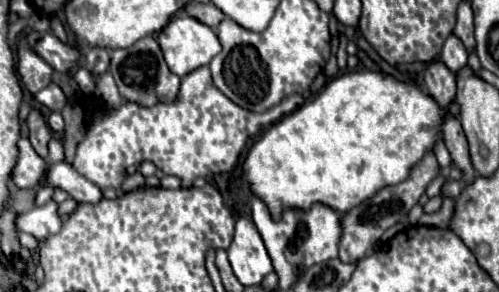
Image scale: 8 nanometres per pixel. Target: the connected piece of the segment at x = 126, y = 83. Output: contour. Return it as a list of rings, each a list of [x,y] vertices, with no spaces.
[[[152,35],[136,41],[128,49],[112,49],[110,59],[112,59],[110,73],[116,79],[120,95],[126,101],[134,101],[134,103],[140,103],[144,107],[152,107],[156,103],[162,103],[162,101],[170,103],[176,99],[176,93],[180,87],[180,77],[168,69],[166,59],[162,55],[162,49]]]

